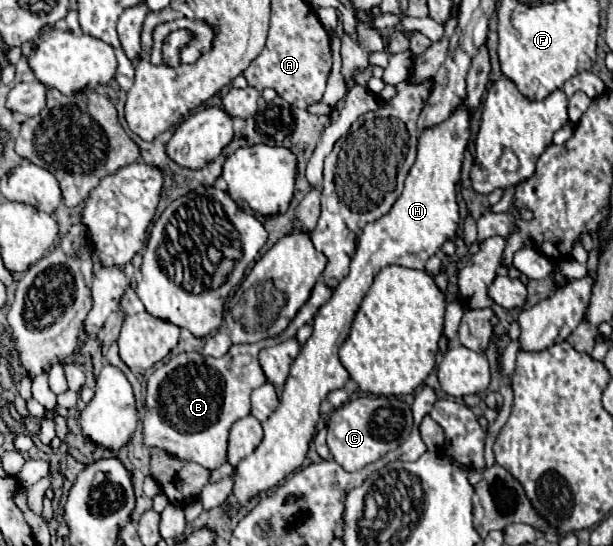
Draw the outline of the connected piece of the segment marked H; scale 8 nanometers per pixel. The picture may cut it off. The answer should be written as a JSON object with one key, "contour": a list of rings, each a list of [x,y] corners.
{"contour":[[[465,100],[461,106],[457,106],[453,110],[453,114],[437,124],[437,126],[429,126],[425,130],[421,130],[419,134],[419,148],[417,148],[417,160],[411,166],[407,178],[405,178],[405,188],[401,198],[393,204],[393,208],[381,216],[377,222],[371,222],[363,228],[363,234],[359,238],[359,246],[357,246],[357,254],[351,262],[351,272],[337,284],[333,296],[329,298],[329,302],[325,302],[319,312],[315,314],[313,320],[313,334],[311,338],[301,346],[299,356],[295,358],[295,362],[291,364],[291,374],[285,382],[285,390],[281,394],[281,404],[279,408],[263,422],[263,440],[261,444],[253,450],[253,454],[249,454],[247,458],[243,458],[237,468],[235,468],[235,476],[233,476],[233,490],[231,494],[225,498],[225,512],[229,516],[239,514],[241,508],[245,508],[255,496],[275,488],[281,480],[285,480],[289,474],[293,474],[297,468],[301,468],[303,460],[307,458],[307,450],[309,450],[309,442],[315,434],[315,426],[321,418],[319,406],[325,400],[325,396],[331,390],[343,388],[345,382],[349,380],[349,372],[343,368],[343,364],[339,362],[339,348],[345,342],[345,338],[349,336],[349,328],[351,322],[369,290],[369,286],[373,284],[373,278],[379,274],[381,268],[397,264],[397,266],[405,266],[405,268],[413,268],[413,270],[425,270],[425,262],[437,254],[443,246],[443,242],[451,240],[457,232],[459,226],[459,208],[457,208],[457,192],[455,186],[459,182],[461,176],[461,164],[463,164],[463,156],[465,156],[465,148],[471,136],[471,112],[465,106]]]}

